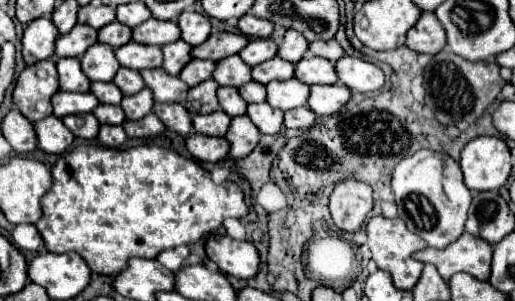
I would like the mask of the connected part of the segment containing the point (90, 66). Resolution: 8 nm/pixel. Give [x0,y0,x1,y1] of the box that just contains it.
[82,43,120,81]

